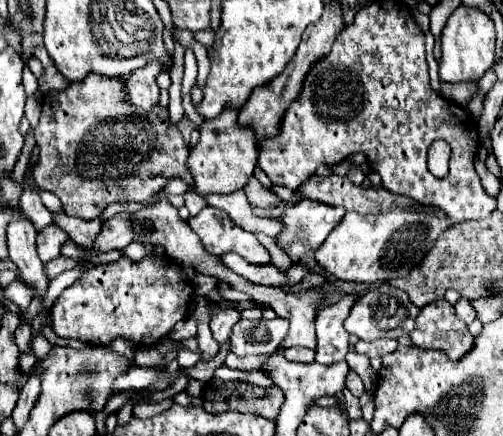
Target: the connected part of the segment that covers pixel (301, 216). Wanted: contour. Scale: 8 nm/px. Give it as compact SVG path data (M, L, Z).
M300 199L298 203L294 203L292 207L288 207L280 221L284 223L284 229L278 233L276 237L276 245L292 259L292 261L298 261L310 253L314 253L322 243L324 239L328 237L328 233L342 221L344 217L344 209L336 209L336 207L330 207L330 205L324 205L320 201L312 201L312 199Z

